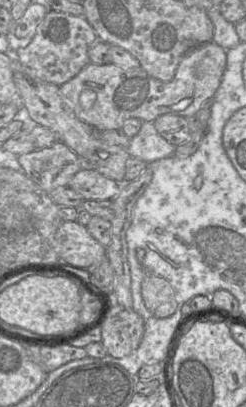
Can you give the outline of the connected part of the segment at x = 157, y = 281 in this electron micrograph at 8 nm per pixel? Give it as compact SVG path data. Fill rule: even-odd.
M156 275L146 276L141 283L141 296L146 308L156 318L172 316L178 307L172 285Z

